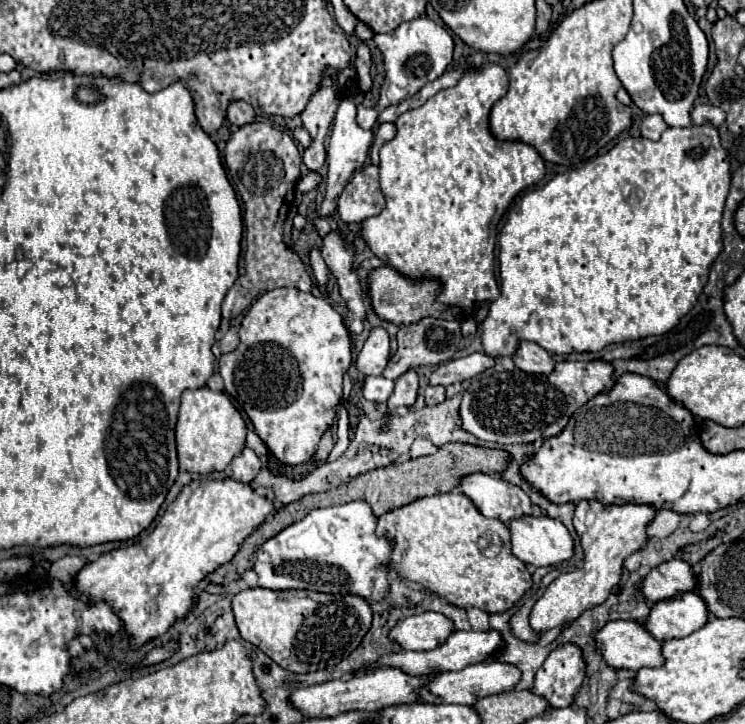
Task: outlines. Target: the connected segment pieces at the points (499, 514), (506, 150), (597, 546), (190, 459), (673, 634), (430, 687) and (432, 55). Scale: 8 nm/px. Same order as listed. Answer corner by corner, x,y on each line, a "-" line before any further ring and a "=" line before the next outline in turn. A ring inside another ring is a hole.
473,473
461,479
461,489
485,517
499,519
503,523
509,523
525,515
545,515
545,511
539,505
531,503
529,495
519,485
507,483
503,477
=
487,63
479,71
465,73
455,87
441,89
425,105
421,105
417,109
411,109
411,111
405,111
403,115
399,115
399,119
395,121
397,135
381,147
381,163
379,163
381,177
379,177
379,183
381,183
381,193
385,197
385,209
377,217
369,217
369,219
365,219
365,221
359,223
359,233
361,233
363,241
367,243
367,247
379,259
387,261
395,271
399,271
407,279
437,279
437,281
441,281
441,293
437,295
435,301
439,301
443,305
457,307
461,311
463,319
473,317
473,313
479,309
481,303
495,301
499,297
499,287
497,287
497,281
495,281
495,265
493,265
493,261
495,261
495,235
493,235
495,231
493,229
497,227
499,219
507,211
509,203
523,189
527,189
529,185
539,183
543,179
543,175
545,175
545,163
543,163
543,159
539,157
539,153
531,145
525,145
525,143
519,143
519,141
499,141
489,131
489,111
491,111
491,105
499,99
499,95
505,95
507,89
509,89
509,77
507,77
505,69
499,67
499,65
495,65
495,63
=
579,501
575,505
573,525
581,537
581,547
585,551
583,569
563,573
547,587
531,611
531,627
541,633
557,625
565,627
585,609
603,603
621,579
625,557
639,551
647,543
647,527
655,515
657,509
651,505
605,505
599,501
=
209,387
183,391
179,419
175,427
177,455
179,455
181,469
189,473
199,473
199,475
225,471
231,459
239,455
239,451
243,451
245,435
247,435
245,421
225,393
211,391
=
687,591
683,595
663,599
651,607
645,629
657,641
669,641
687,637
707,623
709,611
697,591
=
481,661
475,663
471,667
465,667
461,671
453,671
453,673
439,673
431,683
427,683
425,687
421,687
419,699
425,703
461,703
461,705
473,705
479,699
487,697
487,695
495,695
495,693
503,693
509,689
515,689
515,685
521,679
521,671
511,665
511,663
501,663
501,661
=
417,17
413,21
405,21
393,33
385,33
385,35
375,33
373,41
379,47
379,51
383,55
383,63
385,63
385,85
383,85
381,99
379,99
383,109
399,103
401,99
415,95
425,83
435,81
439,75
443,75
443,71
447,69
447,65
451,63
451,57
453,57
451,35
447,33
445,27
437,25
429,17
-
391,87
399,89
397,95
401,95
401,99
397,99
397,101
391,99
391,95
389,95

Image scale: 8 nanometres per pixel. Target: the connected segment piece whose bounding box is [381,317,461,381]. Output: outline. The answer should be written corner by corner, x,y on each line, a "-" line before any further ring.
423,317
415,323
409,325
401,325
397,331
397,343
399,349
397,353
389,359
387,367
383,369
383,377
385,379
397,379
399,375
403,375
409,367
417,367
417,365
437,365
443,361
453,359
457,347
461,341
461,323
459,321
445,321
445,319
435,319
435,317

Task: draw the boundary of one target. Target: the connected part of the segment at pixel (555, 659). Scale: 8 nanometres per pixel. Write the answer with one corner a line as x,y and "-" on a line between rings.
565,643
555,647
535,675
533,693
545,697
551,707
569,707
587,675
581,647

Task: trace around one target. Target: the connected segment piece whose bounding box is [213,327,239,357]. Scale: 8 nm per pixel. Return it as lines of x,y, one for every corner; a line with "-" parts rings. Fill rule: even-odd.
231,327
225,335
223,335
223,339
219,341
219,347
221,347
221,351
219,351
219,347
215,345
213,347
213,351
215,351
215,355
219,357
221,353
231,353
231,351
235,351
235,347
239,345
239,335
237,335
237,329
235,327

